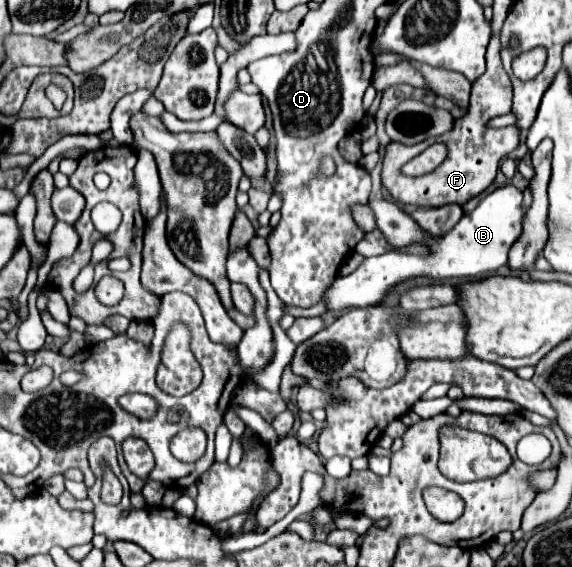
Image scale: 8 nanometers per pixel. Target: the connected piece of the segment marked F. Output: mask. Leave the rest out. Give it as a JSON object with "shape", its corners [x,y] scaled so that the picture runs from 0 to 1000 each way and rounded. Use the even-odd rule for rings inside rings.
{"shape":[[[867,62],[857,69],[857,79],[853,79],[850,129],[825,150],[818,199],[811,206],[797,210],[790,231],[766,238],[766,242],[752,242],[752,245],[717,256],[717,259],[682,249],[682,256],[671,266],[671,280],[668,280],[668,326],[678,333],[678,340],[685,344],[685,351],[692,358],[727,362],[727,365],[773,365],[780,358],[811,362],[818,351],[832,347],[836,340],[843,340],[846,333],[853,333],[860,326],[878,277],[885,277],[892,266],[899,266],[906,259],[906,228],[899,228],[899,224],[850,228],[846,224],[853,210],[888,201],[895,190],[895,146],[878,118],[871,90],[874,90],[874,65]],[[755,252],[780,256],[780,263],[783,263],[780,284],[769,287],[755,305],[745,305],[734,312],[706,309],[699,302],[703,287],[717,284],[724,273],[738,270]]]}

